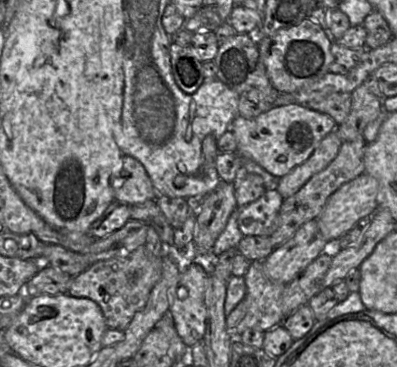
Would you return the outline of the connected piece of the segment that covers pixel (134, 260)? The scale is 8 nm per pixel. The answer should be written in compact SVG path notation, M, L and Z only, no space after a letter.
M143 245L129 253L90 265L72 278L67 294L91 299L101 308L106 325L124 332L136 312L146 304L161 271L161 258L152 256Z

